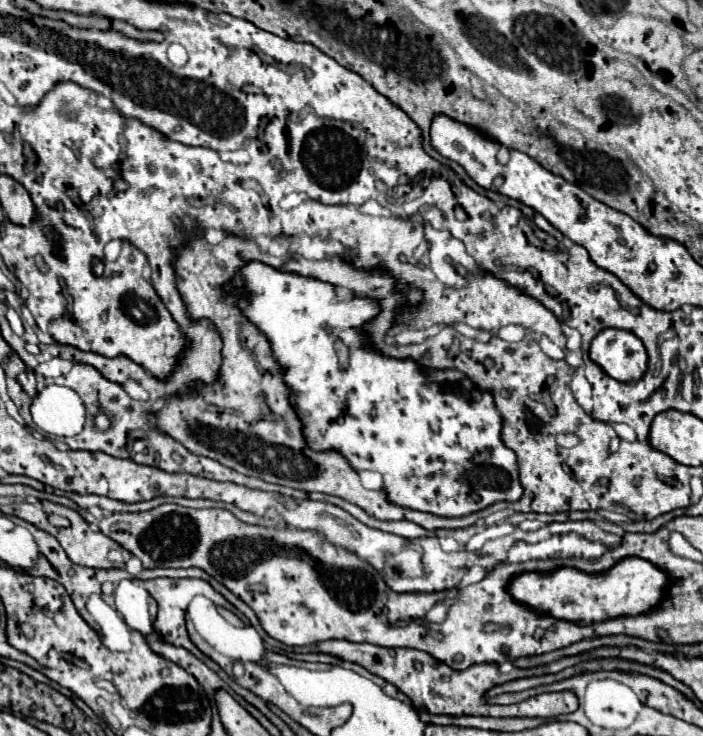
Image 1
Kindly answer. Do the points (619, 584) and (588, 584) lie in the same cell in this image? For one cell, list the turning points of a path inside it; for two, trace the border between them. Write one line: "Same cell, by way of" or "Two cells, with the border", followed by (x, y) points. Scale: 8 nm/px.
Same cell, by way of (603, 590)

